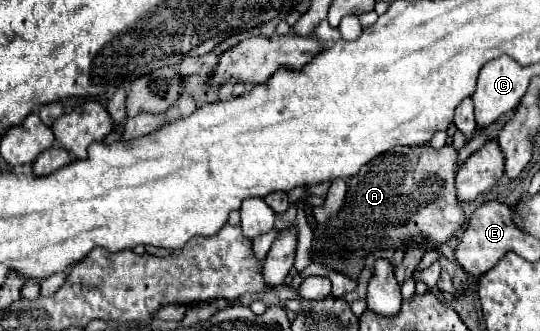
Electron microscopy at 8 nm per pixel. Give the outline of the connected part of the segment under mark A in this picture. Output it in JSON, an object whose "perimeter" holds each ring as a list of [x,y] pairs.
{"perimeter":[[[426,143],[426,145],[416,145],[416,147],[410,147],[410,149],[402,147],[402,149],[394,149],[394,151],[390,151],[390,153],[382,153],[382,157],[376,157],[374,161],[370,161],[370,165],[364,165],[364,167],[358,171],[358,177],[352,177],[352,181],[348,183],[346,205],[344,205],[344,209],[338,213],[338,217],[334,217],[334,219],[326,225],[328,229],[316,225],[316,229],[314,229],[314,257],[320,259],[328,269],[336,269],[336,271],[340,271],[340,273],[356,279],[356,277],[360,275],[362,267],[364,267],[364,259],[366,259],[368,255],[376,253],[376,251],[382,251],[384,247],[398,249],[398,247],[406,247],[406,245],[410,245],[410,243],[414,243],[414,245],[422,245],[422,243],[424,243],[426,247],[430,247],[430,245],[442,245],[442,243],[446,243],[458,229],[462,229],[462,225],[464,225],[464,221],[466,221],[464,211],[462,211],[462,203],[458,203],[458,199],[456,199],[456,195],[454,195],[454,175],[456,175],[456,169],[458,169],[458,151],[456,151],[454,145],[444,145],[442,149],[434,149],[430,143]]]}

